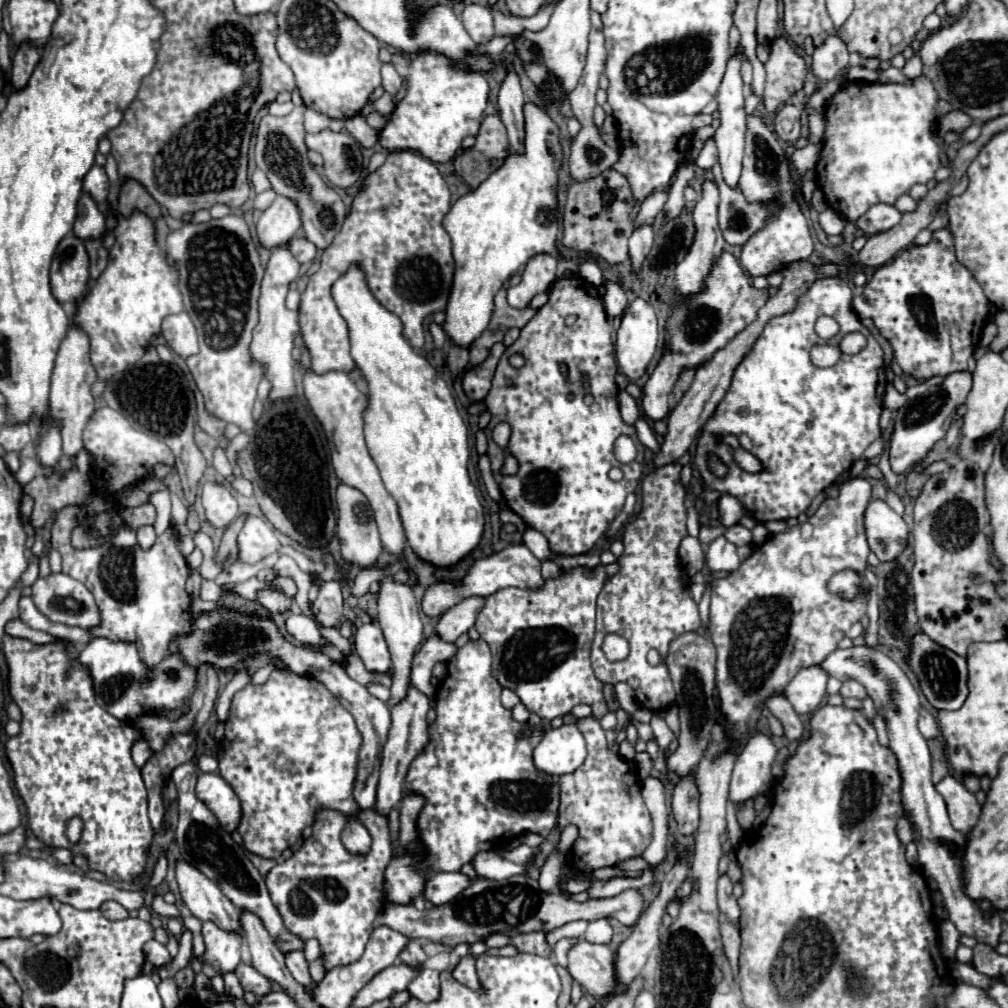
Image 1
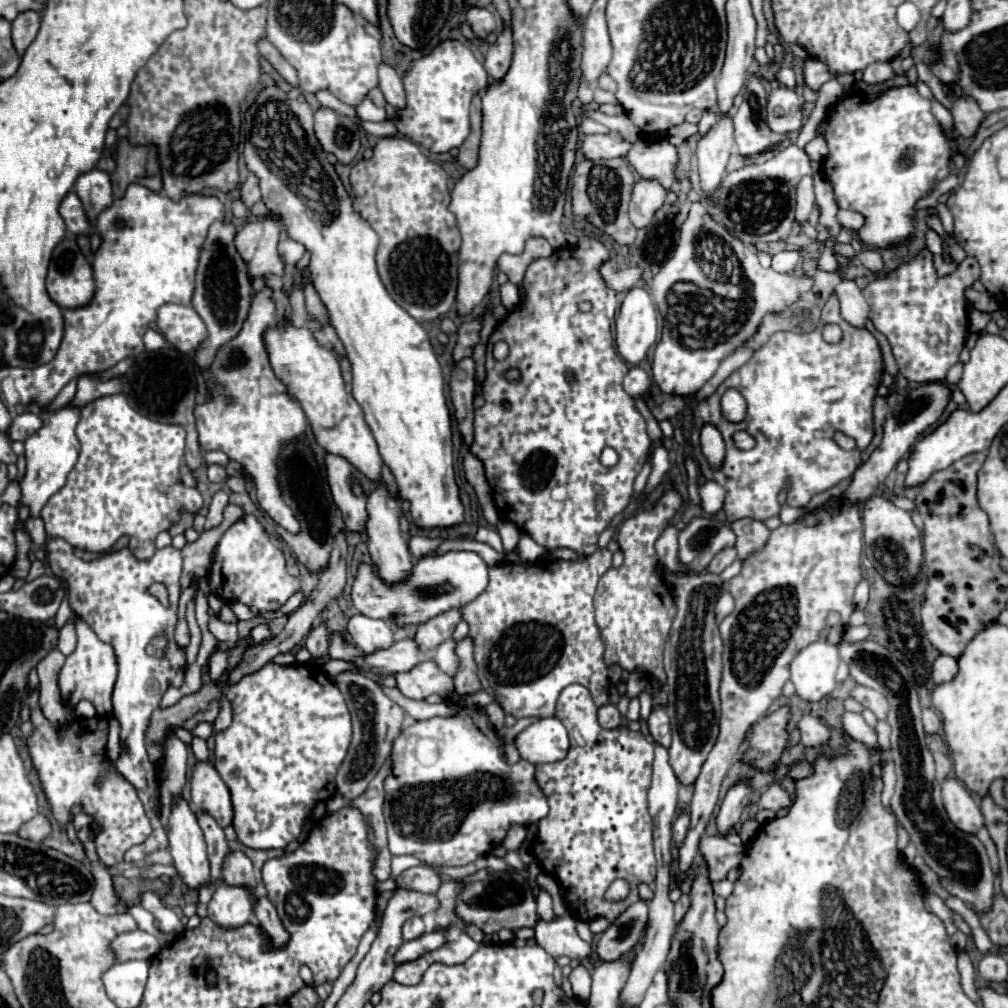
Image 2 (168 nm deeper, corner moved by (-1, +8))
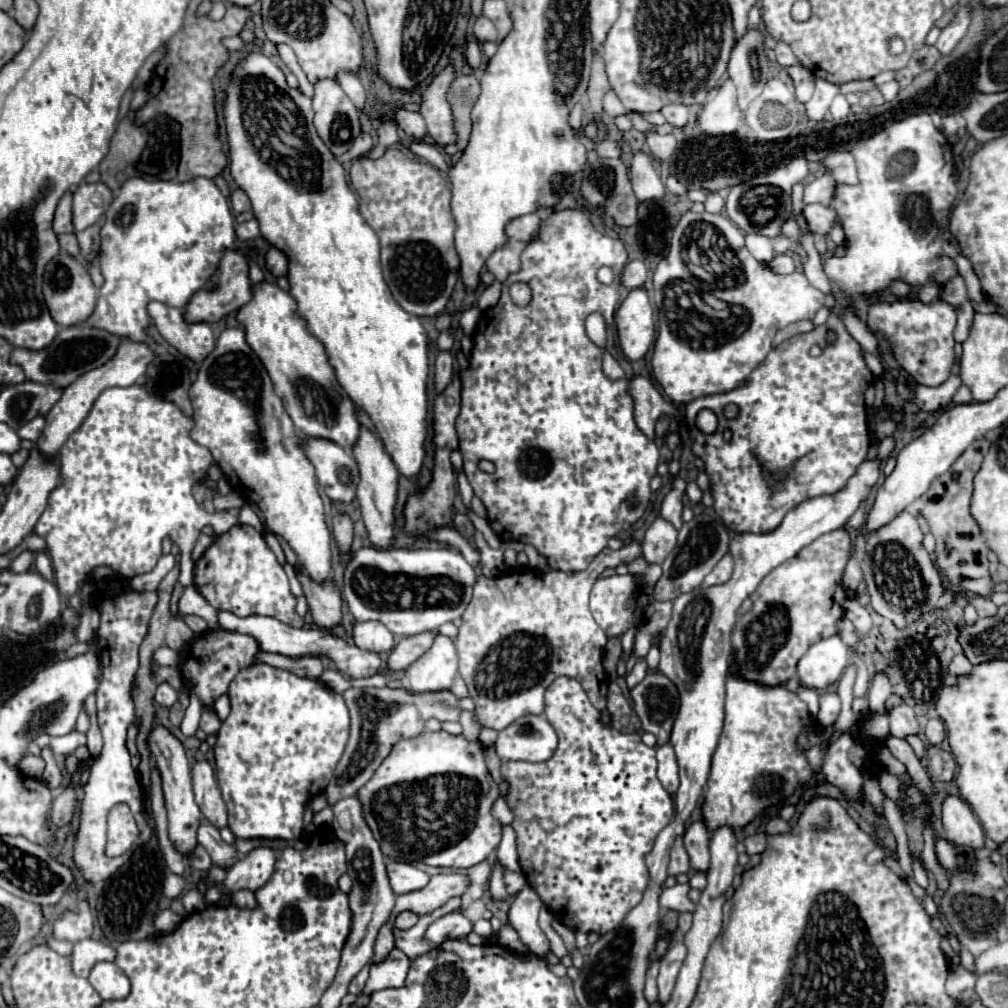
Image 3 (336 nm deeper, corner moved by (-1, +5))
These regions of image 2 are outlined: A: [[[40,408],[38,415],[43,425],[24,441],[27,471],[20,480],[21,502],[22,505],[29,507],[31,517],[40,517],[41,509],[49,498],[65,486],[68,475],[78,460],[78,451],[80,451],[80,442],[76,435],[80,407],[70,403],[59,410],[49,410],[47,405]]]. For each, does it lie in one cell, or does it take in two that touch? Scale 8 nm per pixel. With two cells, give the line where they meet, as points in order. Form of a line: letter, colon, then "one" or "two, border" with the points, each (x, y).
A: one

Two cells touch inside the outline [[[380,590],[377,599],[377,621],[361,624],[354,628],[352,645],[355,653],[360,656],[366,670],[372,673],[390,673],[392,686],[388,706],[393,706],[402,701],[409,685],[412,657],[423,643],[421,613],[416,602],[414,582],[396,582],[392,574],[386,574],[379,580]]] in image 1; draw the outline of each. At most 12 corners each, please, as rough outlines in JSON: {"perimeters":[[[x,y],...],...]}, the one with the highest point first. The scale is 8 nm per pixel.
{"perimeters":[[[379,580],[377,623],[391,657],[391,697],[402,701],[423,643],[414,582]],[[377,621],[356,626],[351,640],[366,670],[390,673]]]}

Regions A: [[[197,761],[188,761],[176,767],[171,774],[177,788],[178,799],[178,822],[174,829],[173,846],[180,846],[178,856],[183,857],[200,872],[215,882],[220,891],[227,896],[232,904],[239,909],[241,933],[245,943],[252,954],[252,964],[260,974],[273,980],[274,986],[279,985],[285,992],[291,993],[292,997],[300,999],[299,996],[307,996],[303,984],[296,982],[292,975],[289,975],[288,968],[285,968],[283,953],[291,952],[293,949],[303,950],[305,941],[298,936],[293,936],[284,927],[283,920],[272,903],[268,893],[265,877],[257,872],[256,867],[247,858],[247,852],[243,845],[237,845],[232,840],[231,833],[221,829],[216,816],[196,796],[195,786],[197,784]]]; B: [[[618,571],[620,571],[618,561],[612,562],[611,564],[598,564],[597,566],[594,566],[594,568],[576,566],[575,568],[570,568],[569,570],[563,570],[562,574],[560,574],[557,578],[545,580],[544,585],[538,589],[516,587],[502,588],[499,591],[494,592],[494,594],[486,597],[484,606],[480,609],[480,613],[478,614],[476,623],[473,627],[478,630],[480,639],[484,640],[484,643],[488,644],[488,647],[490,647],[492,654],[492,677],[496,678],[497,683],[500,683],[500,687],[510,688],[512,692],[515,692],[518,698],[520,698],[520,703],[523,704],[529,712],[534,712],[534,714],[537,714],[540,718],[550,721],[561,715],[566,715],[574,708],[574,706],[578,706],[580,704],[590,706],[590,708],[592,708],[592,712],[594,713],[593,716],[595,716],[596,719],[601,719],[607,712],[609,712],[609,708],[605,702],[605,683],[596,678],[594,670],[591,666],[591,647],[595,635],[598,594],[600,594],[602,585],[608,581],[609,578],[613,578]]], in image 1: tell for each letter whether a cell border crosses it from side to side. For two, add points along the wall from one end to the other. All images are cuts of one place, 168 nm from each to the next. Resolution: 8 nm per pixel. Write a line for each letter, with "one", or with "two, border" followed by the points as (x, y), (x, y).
A: two, border (239, 909), (249, 908), (261, 919), (264, 927), (282, 953)
B: one

